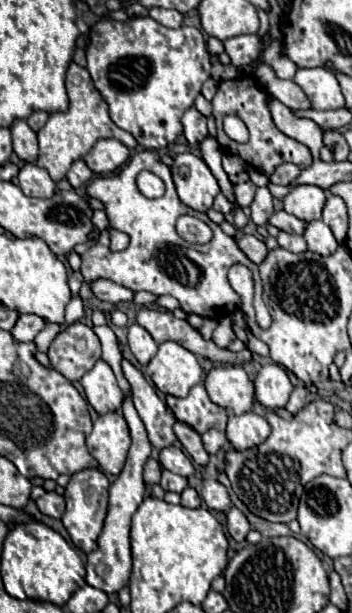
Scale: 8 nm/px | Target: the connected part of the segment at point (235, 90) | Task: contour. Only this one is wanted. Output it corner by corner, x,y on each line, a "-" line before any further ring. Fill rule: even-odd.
240,76
240,78
234,78
234,80
220,82
212,104
214,104
214,118
216,118
216,128
218,128
218,144
222,146
222,150
240,156
244,162
258,168
266,176
270,176
274,172
274,168
278,164
282,164
282,162
294,162
300,170
304,170
304,168
308,168
312,164
312,154
310,154
308,146
300,144
294,138
288,138
286,134
282,134
276,128
272,116
270,116
268,96
266,96
266,92
262,92
262,88
258,88
258,82
252,76
-
228,114
238,116
246,124
246,128
250,132
250,138
248,138
246,144
238,144
238,142
234,142
232,138
228,138
224,134
222,120

